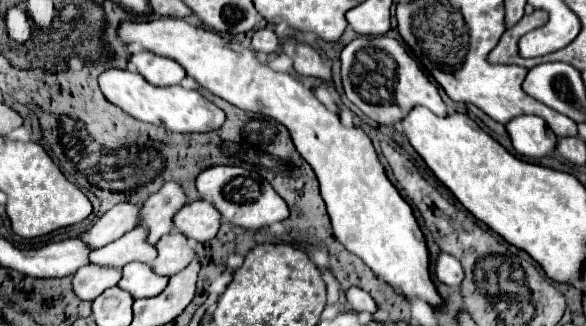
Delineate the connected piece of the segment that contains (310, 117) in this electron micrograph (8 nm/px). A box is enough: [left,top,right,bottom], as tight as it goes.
[117,18,445,308]

